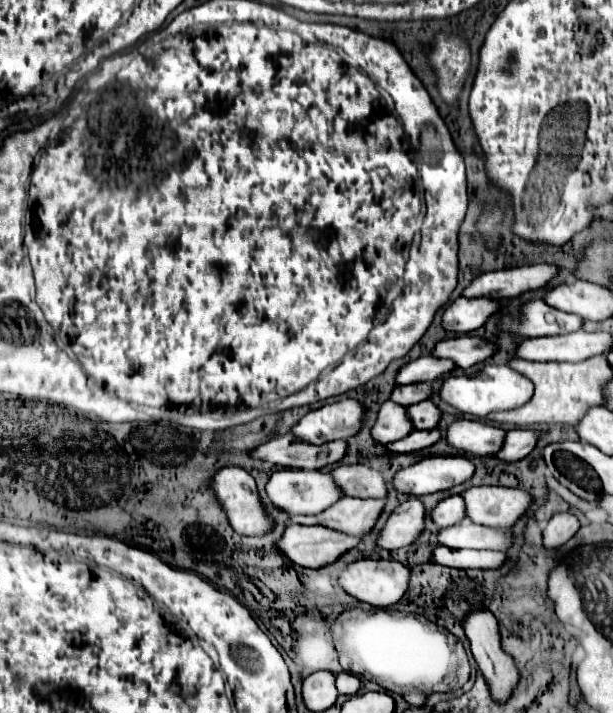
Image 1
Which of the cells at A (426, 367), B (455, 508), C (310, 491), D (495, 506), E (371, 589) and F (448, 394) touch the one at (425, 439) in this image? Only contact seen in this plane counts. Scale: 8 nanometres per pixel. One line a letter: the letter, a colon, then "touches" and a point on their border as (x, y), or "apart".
A: apart
B: apart
C: apart
D: apart
E: apart
F: apart

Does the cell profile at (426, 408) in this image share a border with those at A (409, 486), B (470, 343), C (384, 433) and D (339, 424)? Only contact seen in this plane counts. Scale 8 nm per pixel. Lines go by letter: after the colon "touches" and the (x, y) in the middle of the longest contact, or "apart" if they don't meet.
A: apart
B: apart
C: touches (410, 419)
D: apart

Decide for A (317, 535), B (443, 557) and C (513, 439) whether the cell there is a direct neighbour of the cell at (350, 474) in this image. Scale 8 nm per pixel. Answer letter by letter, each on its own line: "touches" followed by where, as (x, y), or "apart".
A: apart
B: apart
C: apart

